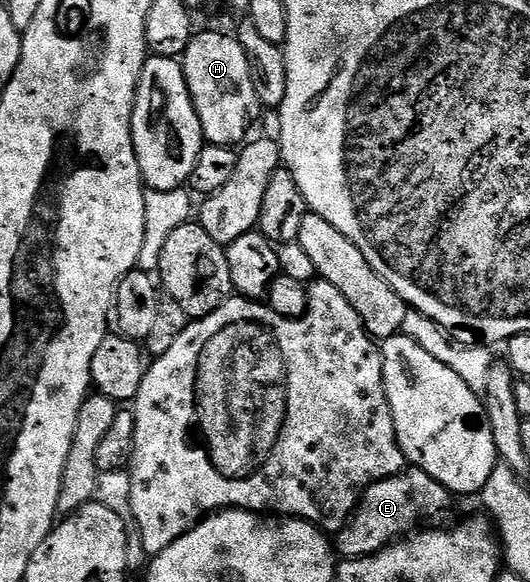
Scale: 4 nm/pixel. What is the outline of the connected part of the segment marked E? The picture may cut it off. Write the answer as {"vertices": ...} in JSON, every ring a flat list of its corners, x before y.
{"vertices":[[407,466,398,475,373,483,346,526,336,535,336,551,343,560,362,559,383,551,391,543,409,536,419,526,418,519,434,519,450,507,452,493,440,481,428,477,419,467]]}

